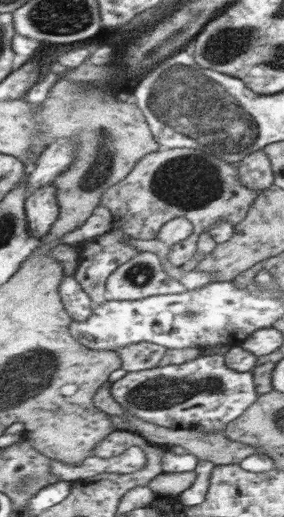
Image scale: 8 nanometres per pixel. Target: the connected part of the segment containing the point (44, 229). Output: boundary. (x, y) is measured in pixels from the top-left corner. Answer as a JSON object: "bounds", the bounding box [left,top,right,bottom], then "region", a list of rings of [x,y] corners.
{"bounds":[27,185,61,239],"region":[[[53,185],[35,191],[27,199],[27,219],[33,239],[45,239],[55,227],[59,217],[61,217],[61,205],[55,197]]]}

